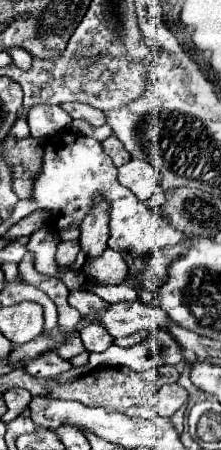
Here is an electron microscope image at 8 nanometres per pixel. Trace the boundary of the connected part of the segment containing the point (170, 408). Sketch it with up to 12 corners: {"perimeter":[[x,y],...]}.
{"perimeter":[[177,383],[159,389],[157,415],[173,417],[185,405],[187,391]]}

